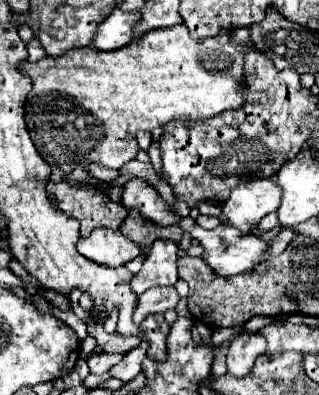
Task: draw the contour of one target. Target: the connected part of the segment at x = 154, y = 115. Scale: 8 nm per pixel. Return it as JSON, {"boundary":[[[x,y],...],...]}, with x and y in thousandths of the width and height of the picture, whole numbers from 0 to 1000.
{"boundary":[[[580,61],[530,66],[517,76],[467,76],[467,86],[348,132],[285,116],[223,122],[179,147],[141,142],[103,162],[78,152],[56,175],[103,203],[103,228],[78,263],[78,309],[97,354],[135,405],[154,410],[154,420],[185,425],[197,441],[292,410],[335,425],[379,425],[436,385],[423,354],[436,329],[480,329],[486,319],[561,299],[643,304],[705,278],[737,278],[762,258],[762,137],[718,106],[712,86],[611,101]]]}

